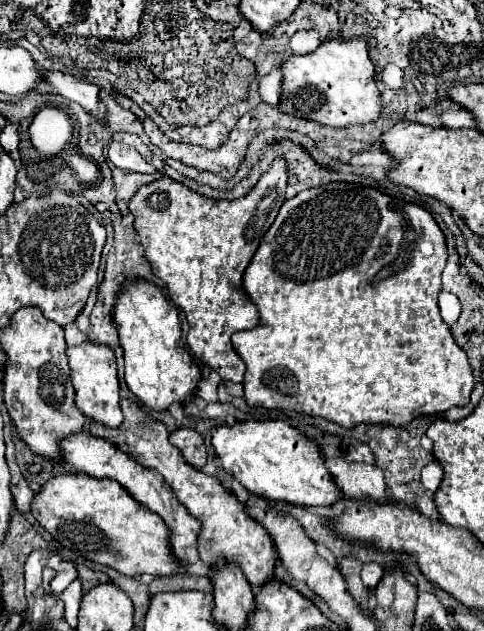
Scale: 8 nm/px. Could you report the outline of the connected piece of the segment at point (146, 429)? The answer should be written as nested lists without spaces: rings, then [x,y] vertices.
[[[121,401],[121,407],[125,411],[125,421],[119,429],[103,427],[101,423],[91,423],[91,433],[97,437],[103,437],[111,441],[113,445],[121,447],[125,453],[129,453],[137,463],[155,469],[165,477],[165,481],[173,487],[177,499],[187,507],[187,511],[201,521],[201,537],[199,537],[199,557],[207,567],[213,567],[219,559],[225,559],[229,563],[235,563],[245,573],[247,581],[253,589],[263,587],[265,583],[273,581],[277,557],[275,557],[275,545],[271,543],[269,533],[265,527],[245,515],[243,505],[237,501],[233,493],[229,493],[225,487],[221,487],[217,477],[209,477],[203,471],[195,471],[191,465],[183,461],[177,447],[169,443],[169,433],[163,423],[157,423],[149,413],[145,413],[135,401]]]

